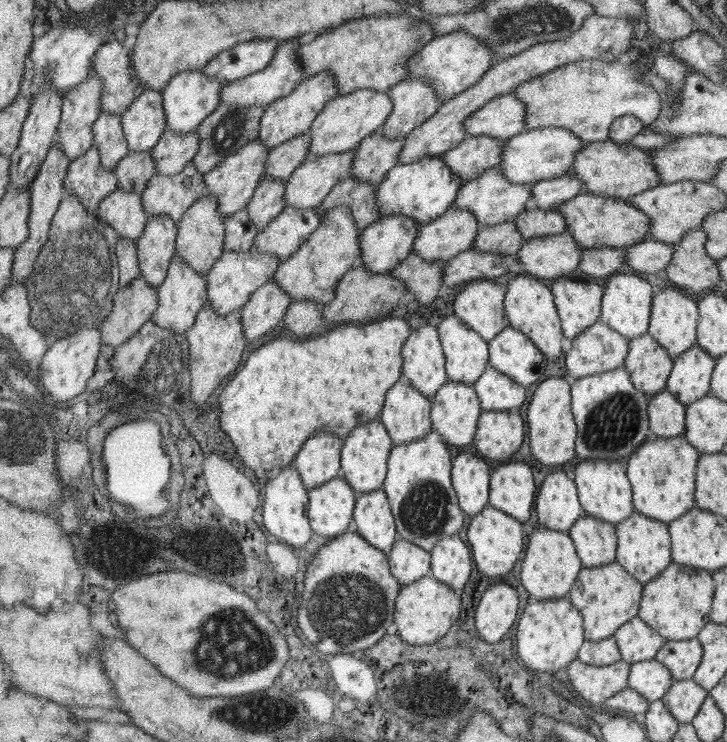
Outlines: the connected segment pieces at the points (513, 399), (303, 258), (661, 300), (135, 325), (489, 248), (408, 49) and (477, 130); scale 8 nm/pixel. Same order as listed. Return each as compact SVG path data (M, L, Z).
M494 368L488 369L472 385L476 387L476 394L483 399L484 412L518 411L526 400L526 388Z
M337 206L322 213L322 223L294 254L279 263L272 280L293 300L310 299L326 305L335 300L335 290L339 281L360 260L362 232L357 227L349 206Z
M668 287L655 296L648 334L652 335L668 354L680 357L696 342L696 320L699 308L680 289Z
M139 274L126 286L121 286L115 294L115 308L107 316L103 330L104 344L118 348L140 328L159 308L159 290Z
M514 222L484 225L480 227L472 249L480 252L493 252L494 256L504 257L516 255L524 241Z
M405 14L381 18L364 17L319 34L309 44L303 39L297 55L302 62L305 78L330 71L337 80L339 95L354 93L358 89L386 93L407 79L409 60L435 37L435 30L428 21Z
M508 93L493 98L465 120L468 136L489 136L506 141L522 133L527 126L527 106L516 96Z

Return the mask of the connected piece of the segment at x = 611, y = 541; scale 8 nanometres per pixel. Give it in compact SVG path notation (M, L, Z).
M584 515L568 533L584 566L599 567L614 562L617 534L614 534L614 525L610 522Z

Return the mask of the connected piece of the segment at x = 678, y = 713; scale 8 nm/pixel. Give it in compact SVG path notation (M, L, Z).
M692 678L675 682L662 699L678 722L690 724L708 695L709 691Z

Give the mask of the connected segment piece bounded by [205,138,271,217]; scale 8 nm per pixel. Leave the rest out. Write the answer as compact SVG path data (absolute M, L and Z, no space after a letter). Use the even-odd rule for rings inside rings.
M256 138L232 156L224 158L224 162L216 166L216 169L205 173L205 183L207 184L205 194L214 195L217 198L222 217L247 208L262 183L263 177L266 176L264 163L269 158L269 151L271 152L259 138Z

